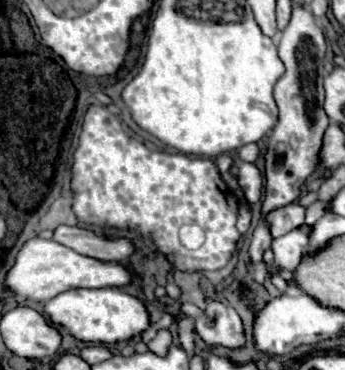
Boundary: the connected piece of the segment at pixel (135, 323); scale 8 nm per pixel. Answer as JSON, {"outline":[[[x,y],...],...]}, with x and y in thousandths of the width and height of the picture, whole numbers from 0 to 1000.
{"outline":[[[235,778],[212,789],[183,789],[177,800],[142,811],[130,822],[130,838],[159,876],[183,876],[223,919],[246,919],[246,924],[333,930],[351,919],[380,919],[386,908],[420,897],[438,876],[420,822],[403,805],[345,778],[287,778],[287,784]]]}

